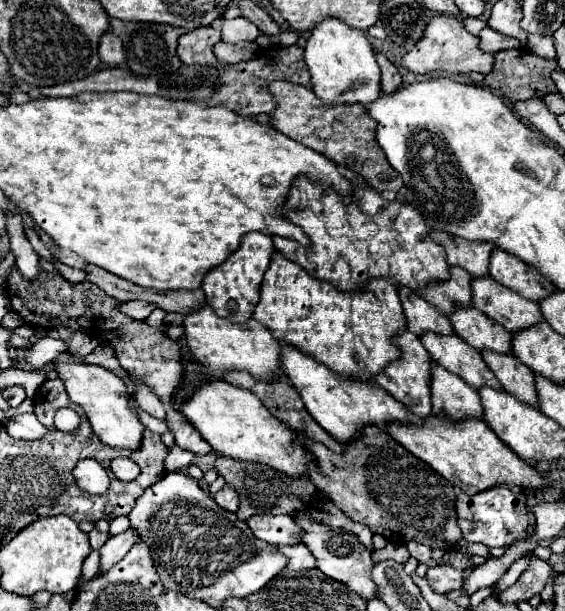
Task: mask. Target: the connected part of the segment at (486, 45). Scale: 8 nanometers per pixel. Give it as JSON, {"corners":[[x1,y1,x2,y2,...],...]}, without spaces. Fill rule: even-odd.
{"corners":[[484,28,484,30,480,32,480,48,482,48,484,52,496,54,496,52,500,52,500,50,522,48,522,46,524,46,524,44,522,44,518,38,508,38,508,36,504,36,504,34,500,34,500,32,492,30,492,28]]}

